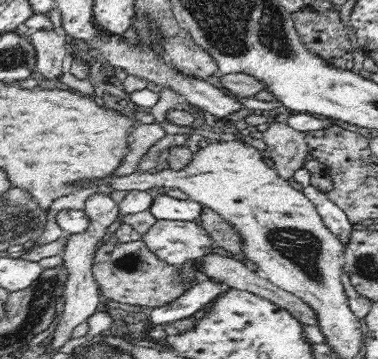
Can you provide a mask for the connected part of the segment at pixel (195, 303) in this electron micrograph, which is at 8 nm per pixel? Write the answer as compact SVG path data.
M202 277L184 295L176 297L174 301L170 301L162 307L149 310L146 317L153 326L189 318L222 293L220 291L221 284L207 277Z

